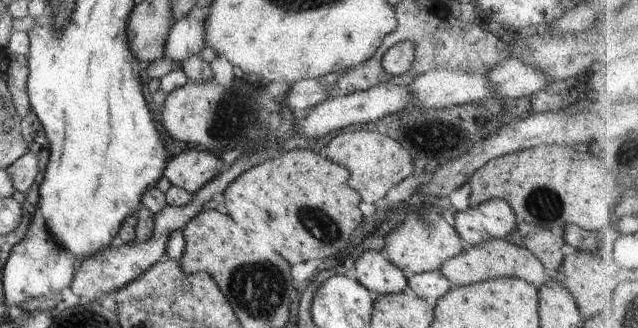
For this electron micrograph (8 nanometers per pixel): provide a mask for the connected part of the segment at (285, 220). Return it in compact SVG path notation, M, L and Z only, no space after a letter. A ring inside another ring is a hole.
M292 149L279 157L267 158L258 166L243 172L220 195L225 202L227 214L249 235L249 247L263 249L271 247L290 265L308 259L327 259L338 255L348 247L353 231L357 230L364 217L359 210L362 197L348 184L350 171L346 167L327 159L319 152L308 149Z

